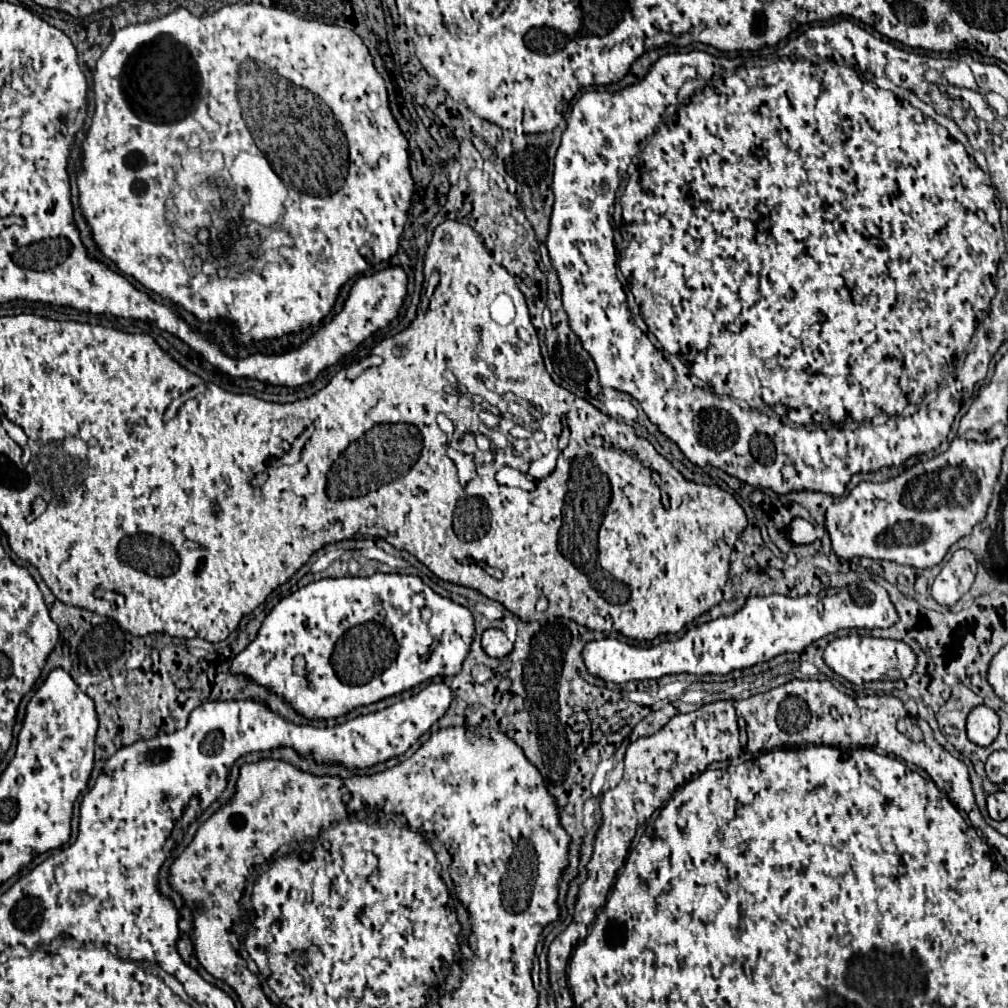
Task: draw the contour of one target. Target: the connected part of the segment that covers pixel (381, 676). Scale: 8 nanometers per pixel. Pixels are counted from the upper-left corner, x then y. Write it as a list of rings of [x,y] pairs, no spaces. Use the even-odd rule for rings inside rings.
[[[377,572],[367,578],[323,578],[283,598],[263,620],[257,638],[233,658],[229,672],[267,688],[309,720],[329,720],[357,706],[367,706],[409,690],[433,676],[455,676],[461,670],[471,640],[471,612],[461,604],[441,598],[417,576]],[[297,654],[305,658],[303,676],[293,670]]]

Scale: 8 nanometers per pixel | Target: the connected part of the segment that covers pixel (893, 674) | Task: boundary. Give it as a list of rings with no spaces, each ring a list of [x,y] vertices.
[[[849,634],[843,638],[835,638],[825,648],[825,664],[839,676],[847,678],[853,684],[873,682],[873,680],[901,680],[913,674],[917,666],[917,656],[909,644],[885,638],[871,638],[871,636],[857,636]]]

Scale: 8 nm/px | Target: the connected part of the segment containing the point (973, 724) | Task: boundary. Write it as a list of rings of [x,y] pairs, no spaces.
[[[975,706],[967,716],[967,738],[979,746],[989,746],[999,734],[999,716],[989,706]]]

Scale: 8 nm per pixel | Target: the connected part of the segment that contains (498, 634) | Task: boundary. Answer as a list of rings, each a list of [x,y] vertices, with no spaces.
[[[489,628],[481,636],[481,648],[485,650],[487,656],[493,656],[493,658],[507,656],[511,652],[511,644],[513,642],[509,642],[505,632],[499,628]]]

